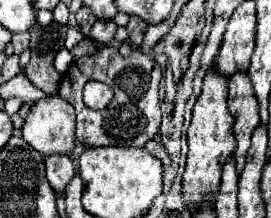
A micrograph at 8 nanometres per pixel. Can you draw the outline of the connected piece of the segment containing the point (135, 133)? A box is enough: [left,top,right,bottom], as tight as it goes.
[59,46,161,148]

